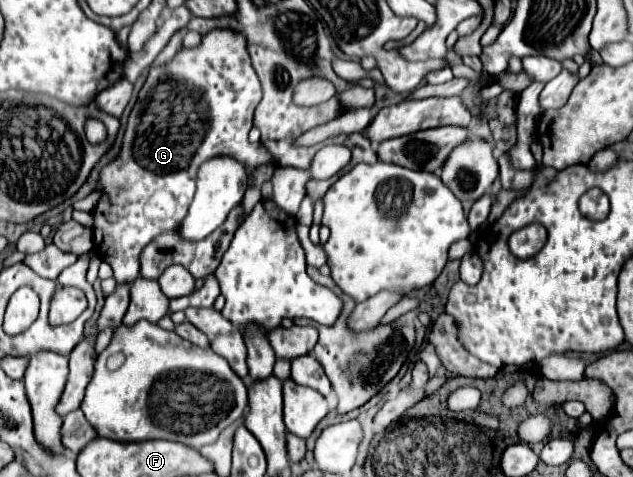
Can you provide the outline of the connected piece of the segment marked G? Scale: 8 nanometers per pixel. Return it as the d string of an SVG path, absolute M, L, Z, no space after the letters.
M212 29L208 31L200 45L196 47L182 47L170 63L162 65L162 67L150 67L150 73L148 73L148 79L144 83L144 87L140 89L140 95L138 95L138 101L136 105L132 107L130 111L130 117L128 117L128 123L126 123L126 131L124 131L124 139L122 139L122 149L118 153L118 157L104 169L100 171L100 177L98 177L98 183L96 183L96 189L94 191L100 191L100 199L98 203L94 205L94 209L90 211L92 219L94 219L94 225L92 225L92 233L94 233L94 245L96 245L96 253L102 257L102 261L106 261L112 269L114 269L114 279L120 283L120 281L128 281L132 283L138 275L140 275L140 263L138 263L138 257L140 257L140 249L144 245L148 245L148 241L152 241L152 237L156 237L156 233L162 233L164 229L178 229L182 219L186 217L188 213L188 205L192 203L192 197L194 197L194 189L196 189L196 171L198 167L202 165L202 161L206 159L212 159L212 157L218 157L218 155L234 155L234 159L238 159L246 171L250 173L256 165L264 165L264 163L272 163L274 157L272 153L264 147L264 145L254 145L248 141L248 131L252 129L252 115L254 115L254 109L256 105L260 103L260 97L262 97L262 89L260 89L260 81L250 65L250 55L248 55L248 49L246 49L246 37L244 33L240 31L232 31L232 29Z

